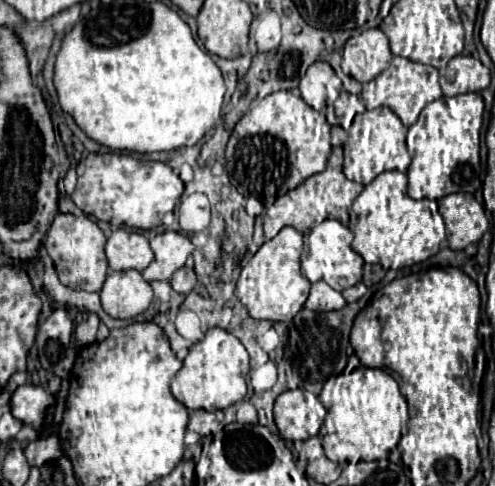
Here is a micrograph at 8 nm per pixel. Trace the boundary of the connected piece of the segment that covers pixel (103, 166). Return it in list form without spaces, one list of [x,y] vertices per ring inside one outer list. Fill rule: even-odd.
[[[90,152],[76,168],[78,184],[72,192],[72,202],[88,216],[108,222],[114,228],[156,228],[166,212],[176,208],[184,192],[184,182],[180,176],[164,162],[140,162],[132,156],[106,152]]]

